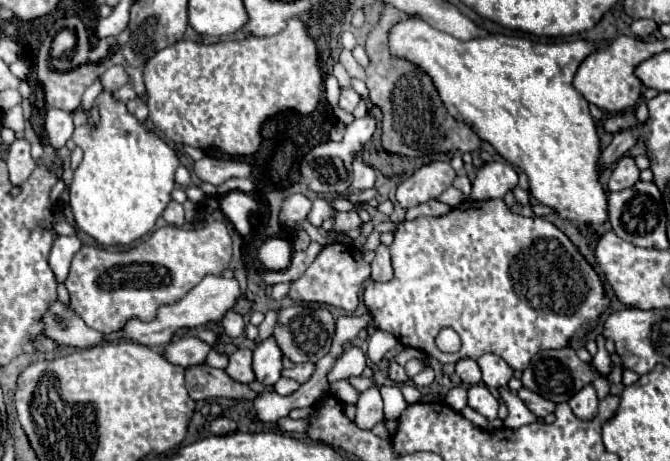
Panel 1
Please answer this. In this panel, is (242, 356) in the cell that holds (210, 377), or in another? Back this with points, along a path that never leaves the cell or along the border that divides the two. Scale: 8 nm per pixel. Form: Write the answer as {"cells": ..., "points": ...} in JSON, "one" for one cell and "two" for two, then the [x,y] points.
{"cells":"two","points":[[225,369],[225,372],[227,372],[227,374],[233,380],[236,380],[237,382],[242,382],[243,384],[247,385]]}

